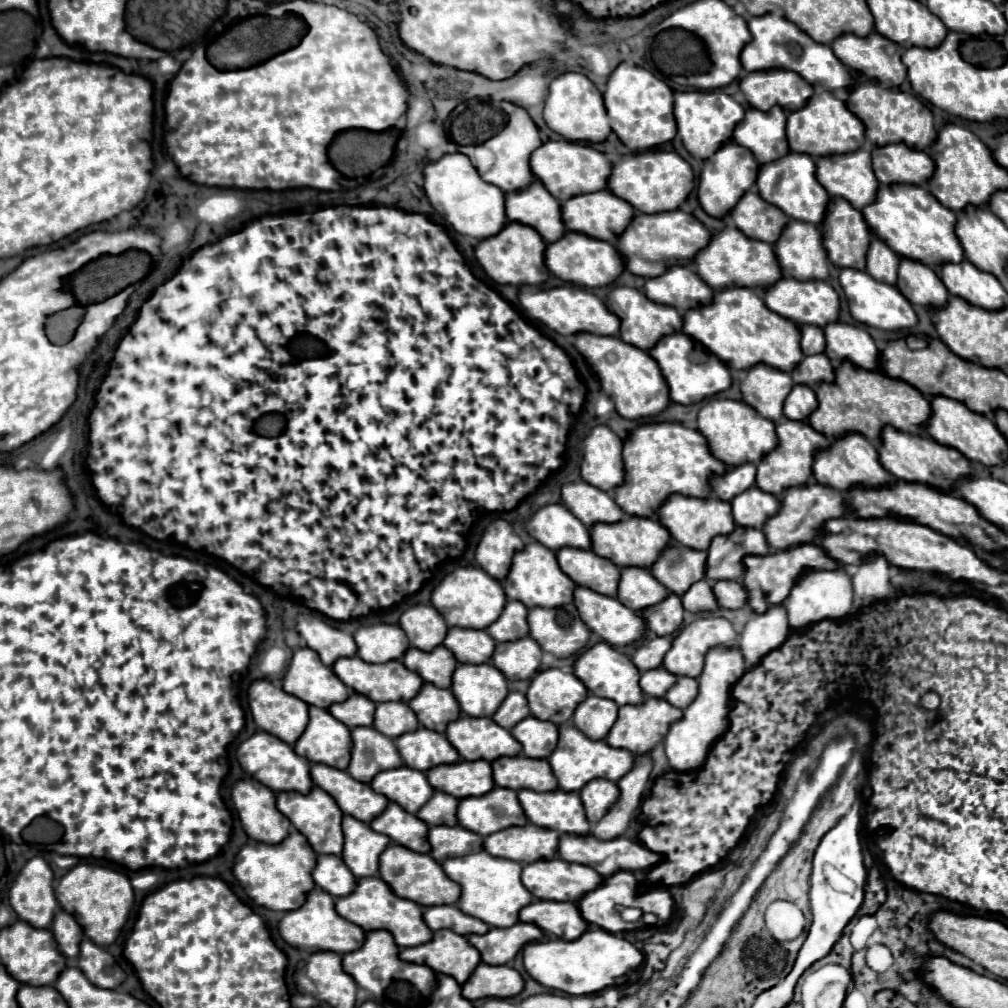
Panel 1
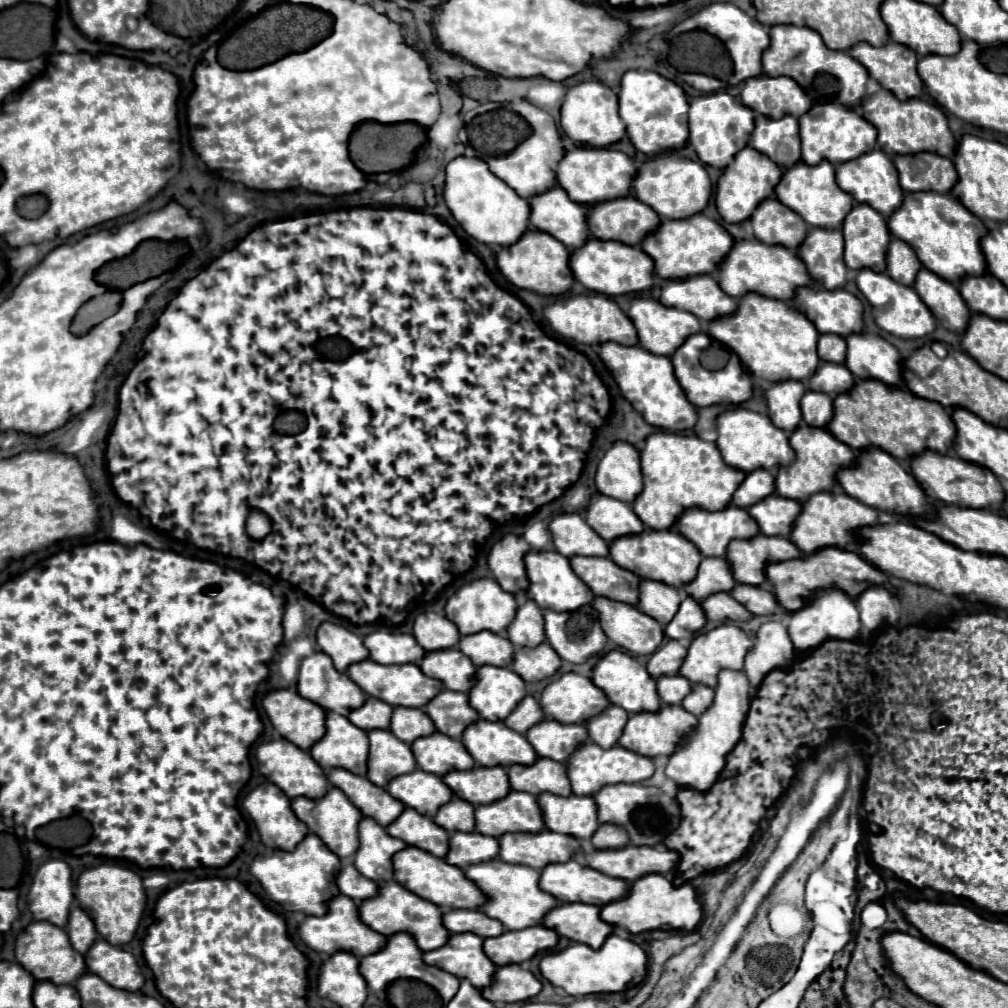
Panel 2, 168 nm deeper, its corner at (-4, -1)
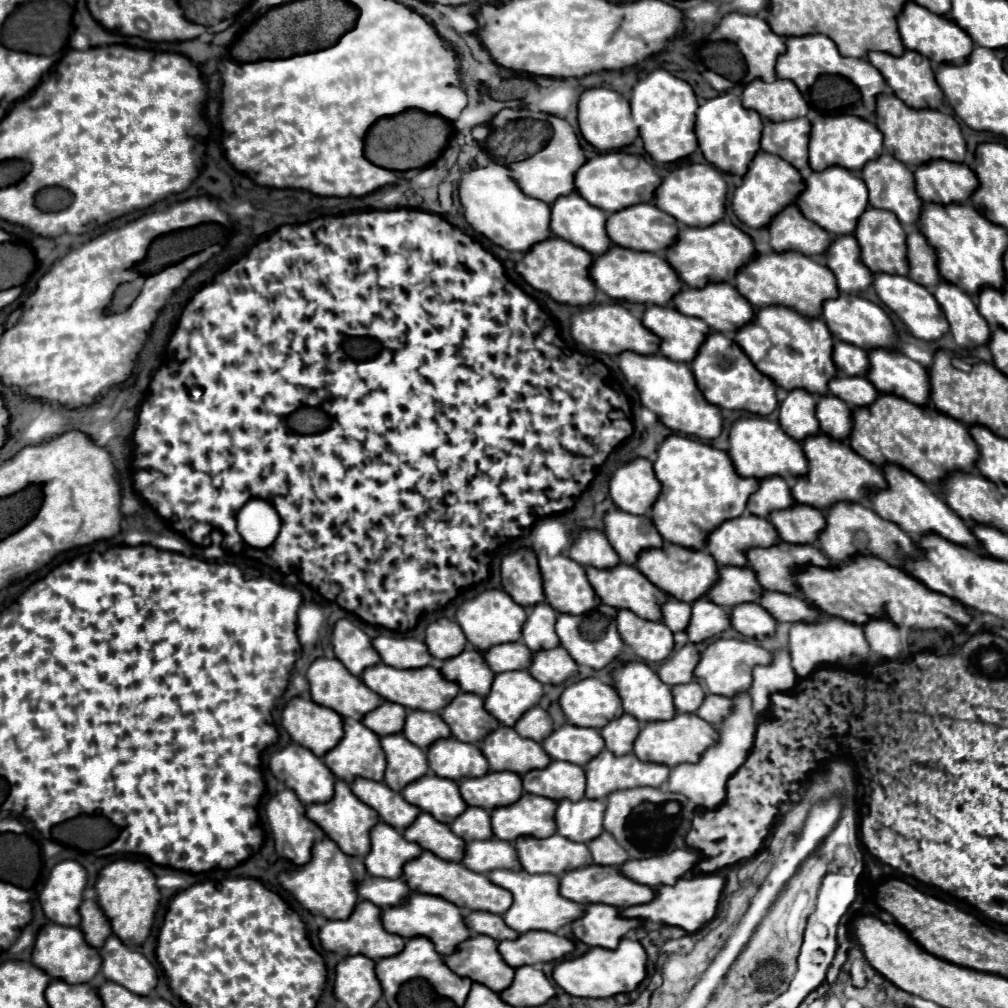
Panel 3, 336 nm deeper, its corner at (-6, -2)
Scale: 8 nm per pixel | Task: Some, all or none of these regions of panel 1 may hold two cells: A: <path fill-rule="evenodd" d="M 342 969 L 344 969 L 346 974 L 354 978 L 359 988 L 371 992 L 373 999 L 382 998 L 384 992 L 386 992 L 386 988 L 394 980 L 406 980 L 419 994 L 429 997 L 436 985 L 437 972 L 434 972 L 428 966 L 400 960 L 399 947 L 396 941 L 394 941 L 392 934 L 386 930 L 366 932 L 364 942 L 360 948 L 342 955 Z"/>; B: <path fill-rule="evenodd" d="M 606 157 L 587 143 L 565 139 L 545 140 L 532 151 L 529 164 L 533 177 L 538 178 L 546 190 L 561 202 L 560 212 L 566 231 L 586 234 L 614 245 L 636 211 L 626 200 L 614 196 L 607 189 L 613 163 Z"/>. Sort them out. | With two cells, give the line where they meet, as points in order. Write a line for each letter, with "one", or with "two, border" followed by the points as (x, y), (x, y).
A: one
B: two, border (606, 189), (572, 195), (561, 203)

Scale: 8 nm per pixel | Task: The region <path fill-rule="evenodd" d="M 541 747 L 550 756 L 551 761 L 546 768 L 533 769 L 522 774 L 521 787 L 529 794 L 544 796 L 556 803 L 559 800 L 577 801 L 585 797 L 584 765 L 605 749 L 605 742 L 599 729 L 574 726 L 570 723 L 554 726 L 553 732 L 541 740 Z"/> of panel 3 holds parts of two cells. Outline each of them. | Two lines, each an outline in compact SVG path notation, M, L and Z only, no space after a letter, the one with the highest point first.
M565 723L560 727L554 726L553 732L541 740L541 747L550 759L584 767L605 749L605 742L599 729Z
M551 759L546 768L522 774L520 781L525 792L544 796L556 803L585 797L584 767L569 762Z

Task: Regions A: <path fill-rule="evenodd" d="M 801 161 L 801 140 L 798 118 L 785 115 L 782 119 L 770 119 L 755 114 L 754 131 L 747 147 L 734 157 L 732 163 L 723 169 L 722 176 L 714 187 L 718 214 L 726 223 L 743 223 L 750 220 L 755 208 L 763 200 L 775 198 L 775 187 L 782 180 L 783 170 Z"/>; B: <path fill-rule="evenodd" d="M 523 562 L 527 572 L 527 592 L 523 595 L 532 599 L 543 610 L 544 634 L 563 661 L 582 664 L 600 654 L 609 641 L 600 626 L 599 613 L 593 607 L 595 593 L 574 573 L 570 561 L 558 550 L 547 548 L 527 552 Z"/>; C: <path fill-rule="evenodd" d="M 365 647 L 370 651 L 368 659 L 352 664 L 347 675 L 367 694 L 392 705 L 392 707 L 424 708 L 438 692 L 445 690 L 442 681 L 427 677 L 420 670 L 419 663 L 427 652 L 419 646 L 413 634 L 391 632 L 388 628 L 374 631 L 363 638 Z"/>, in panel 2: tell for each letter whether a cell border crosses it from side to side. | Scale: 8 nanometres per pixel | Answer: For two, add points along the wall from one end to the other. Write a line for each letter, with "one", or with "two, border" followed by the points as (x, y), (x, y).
A: two, border (748, 146), (759, 150), (783, 169)
B: two, border (592, 604), (588, 603), (571, 611), (543, 610)
C: two, border (368, 658), (381, 664), (406, 662), (418, 664)

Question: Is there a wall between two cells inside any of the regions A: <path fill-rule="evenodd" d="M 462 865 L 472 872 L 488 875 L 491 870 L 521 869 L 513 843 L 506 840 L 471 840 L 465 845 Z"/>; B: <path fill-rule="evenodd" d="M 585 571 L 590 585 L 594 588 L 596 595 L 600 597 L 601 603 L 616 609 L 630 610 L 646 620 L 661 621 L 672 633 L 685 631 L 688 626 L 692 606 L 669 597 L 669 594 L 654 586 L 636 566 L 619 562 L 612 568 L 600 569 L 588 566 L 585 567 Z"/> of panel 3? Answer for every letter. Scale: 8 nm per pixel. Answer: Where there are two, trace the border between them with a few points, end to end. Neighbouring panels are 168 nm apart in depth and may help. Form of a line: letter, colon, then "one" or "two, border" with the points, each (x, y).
A: one
B: two, border (669, 598), (660, 606), (661, 620)

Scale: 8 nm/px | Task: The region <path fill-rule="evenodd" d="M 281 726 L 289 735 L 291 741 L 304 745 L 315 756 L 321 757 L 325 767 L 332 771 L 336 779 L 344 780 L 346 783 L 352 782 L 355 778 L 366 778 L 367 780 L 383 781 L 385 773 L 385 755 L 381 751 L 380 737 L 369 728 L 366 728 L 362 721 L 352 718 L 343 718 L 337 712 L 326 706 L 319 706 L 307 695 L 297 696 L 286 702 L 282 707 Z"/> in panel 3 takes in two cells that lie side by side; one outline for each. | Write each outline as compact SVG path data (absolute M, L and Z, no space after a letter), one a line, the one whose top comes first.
M307 695L297 696L286 702L281 713L280 725L290 735L291 741L304 745L315 756L324 757L341 740L343 716L331 708L315 704Z
M343 718L341 740L321 757L325 767L332 771L336 779L352 782L355 778L366 778L367 780L383 781L385 773L385 755L381 751L380 737L369 728L366 728L362 721L352 718Z

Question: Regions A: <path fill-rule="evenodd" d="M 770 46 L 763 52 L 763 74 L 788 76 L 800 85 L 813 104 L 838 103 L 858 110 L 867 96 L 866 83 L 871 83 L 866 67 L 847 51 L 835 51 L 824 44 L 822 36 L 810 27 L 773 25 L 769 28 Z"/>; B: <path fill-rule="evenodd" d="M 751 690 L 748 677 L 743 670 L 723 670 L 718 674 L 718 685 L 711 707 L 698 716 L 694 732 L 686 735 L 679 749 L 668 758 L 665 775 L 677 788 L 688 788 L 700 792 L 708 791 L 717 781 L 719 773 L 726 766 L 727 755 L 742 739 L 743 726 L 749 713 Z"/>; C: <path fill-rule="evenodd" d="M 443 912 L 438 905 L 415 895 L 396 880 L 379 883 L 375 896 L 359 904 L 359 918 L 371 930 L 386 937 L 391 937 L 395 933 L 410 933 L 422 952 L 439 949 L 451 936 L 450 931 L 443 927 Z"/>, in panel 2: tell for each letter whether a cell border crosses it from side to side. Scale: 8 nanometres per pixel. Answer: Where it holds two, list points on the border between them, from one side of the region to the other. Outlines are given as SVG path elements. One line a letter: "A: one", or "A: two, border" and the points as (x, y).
A: one
B: one
C: one

